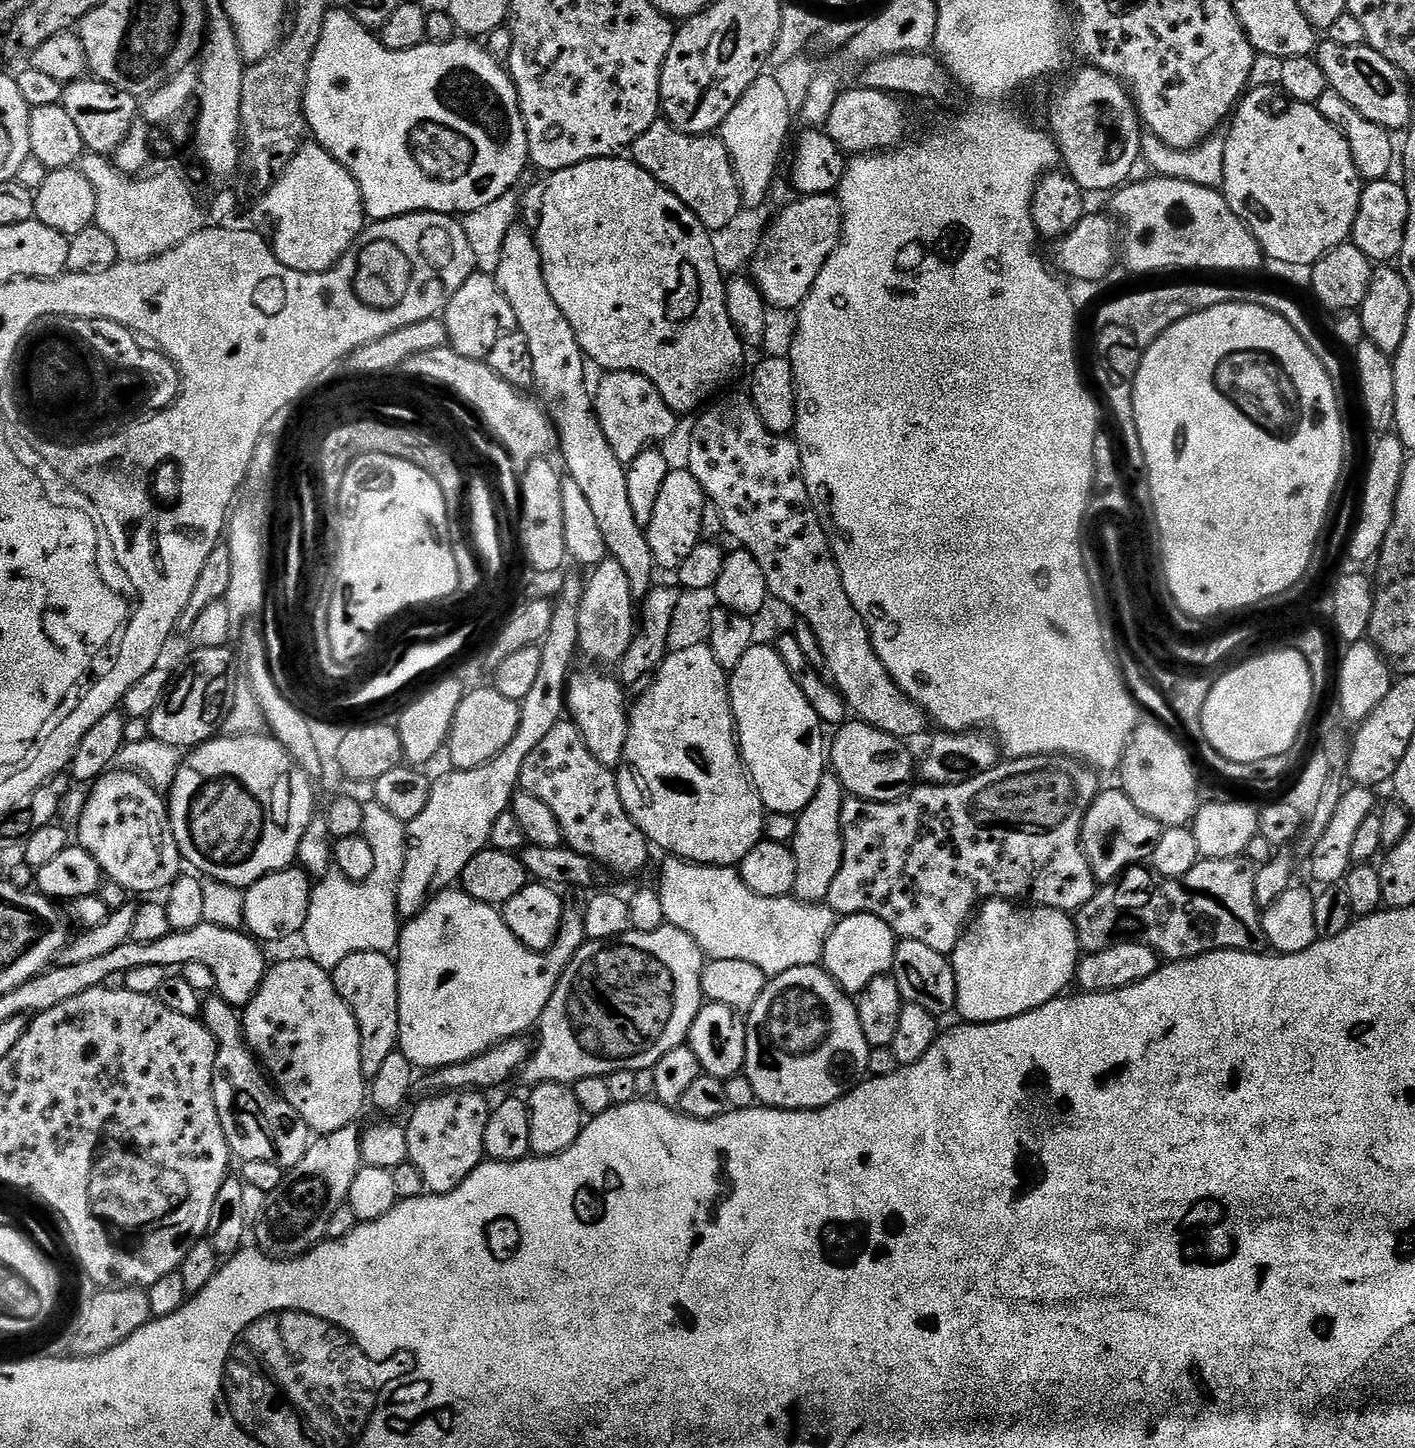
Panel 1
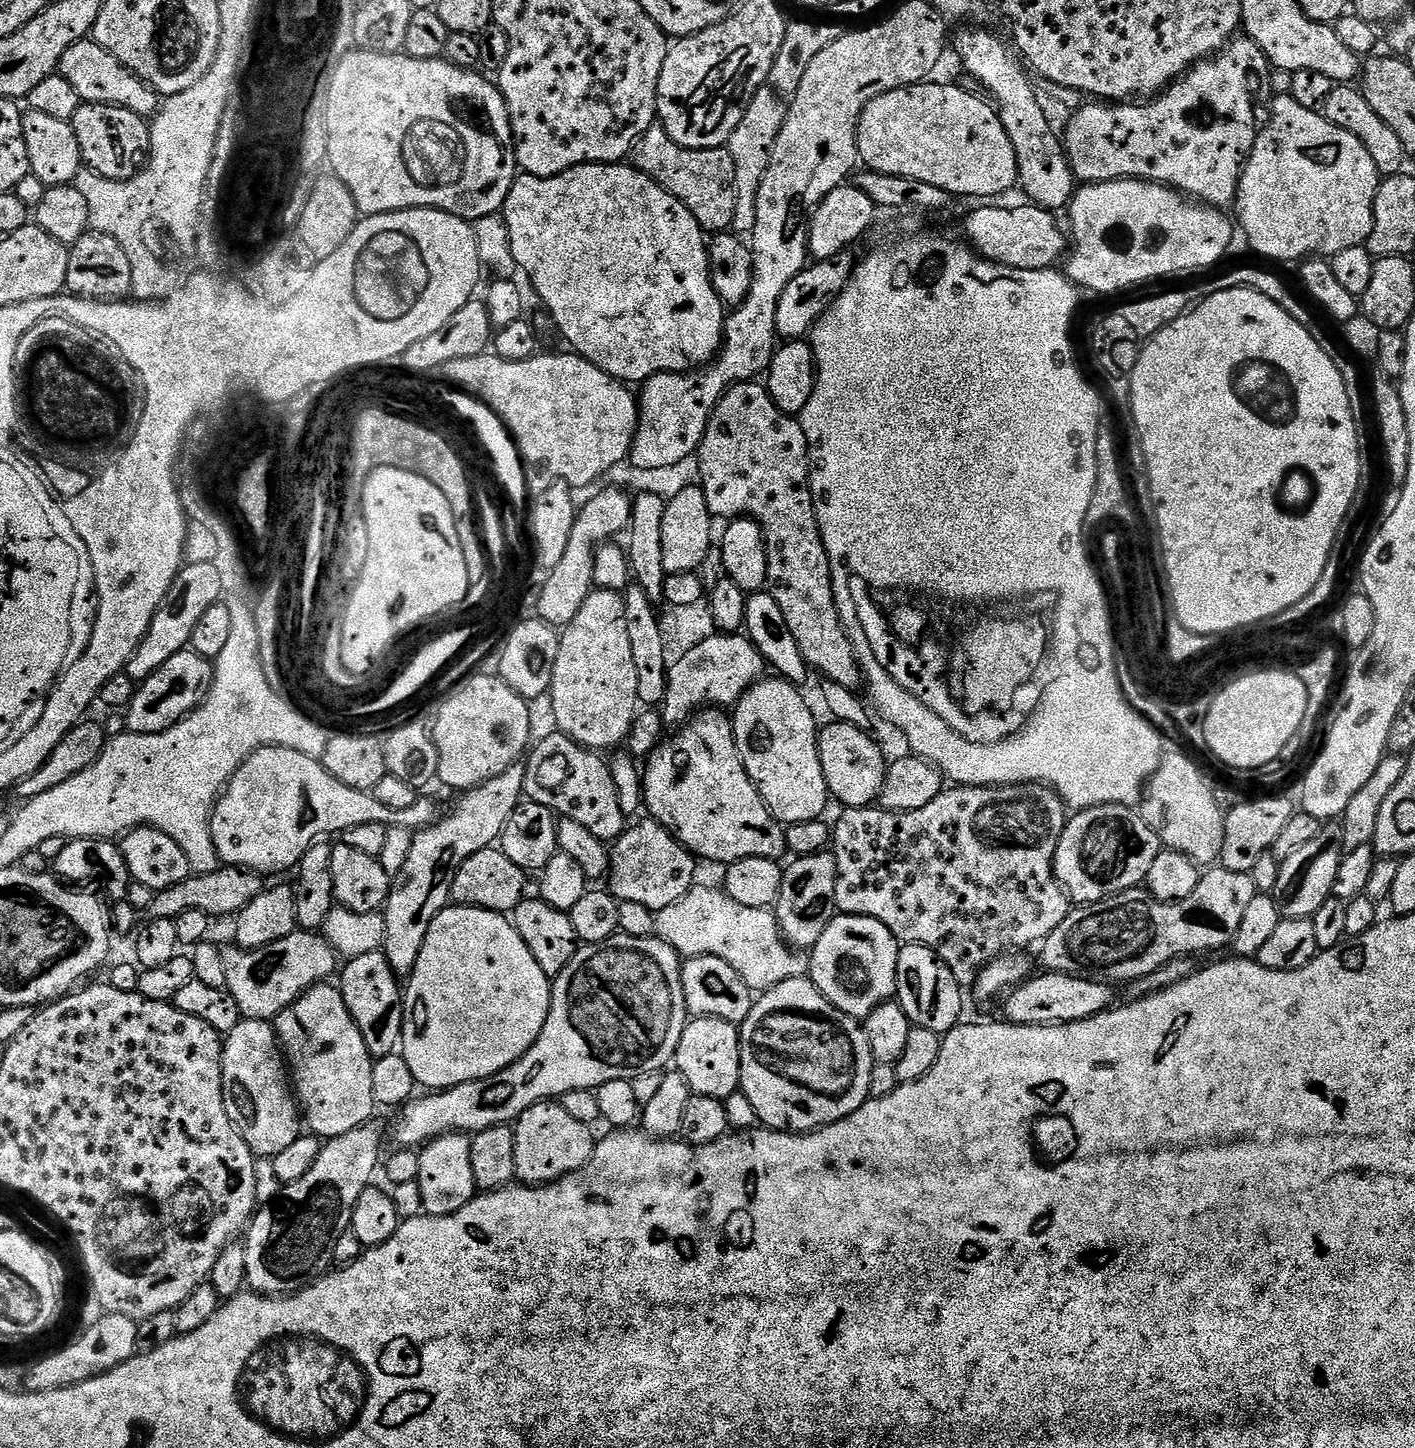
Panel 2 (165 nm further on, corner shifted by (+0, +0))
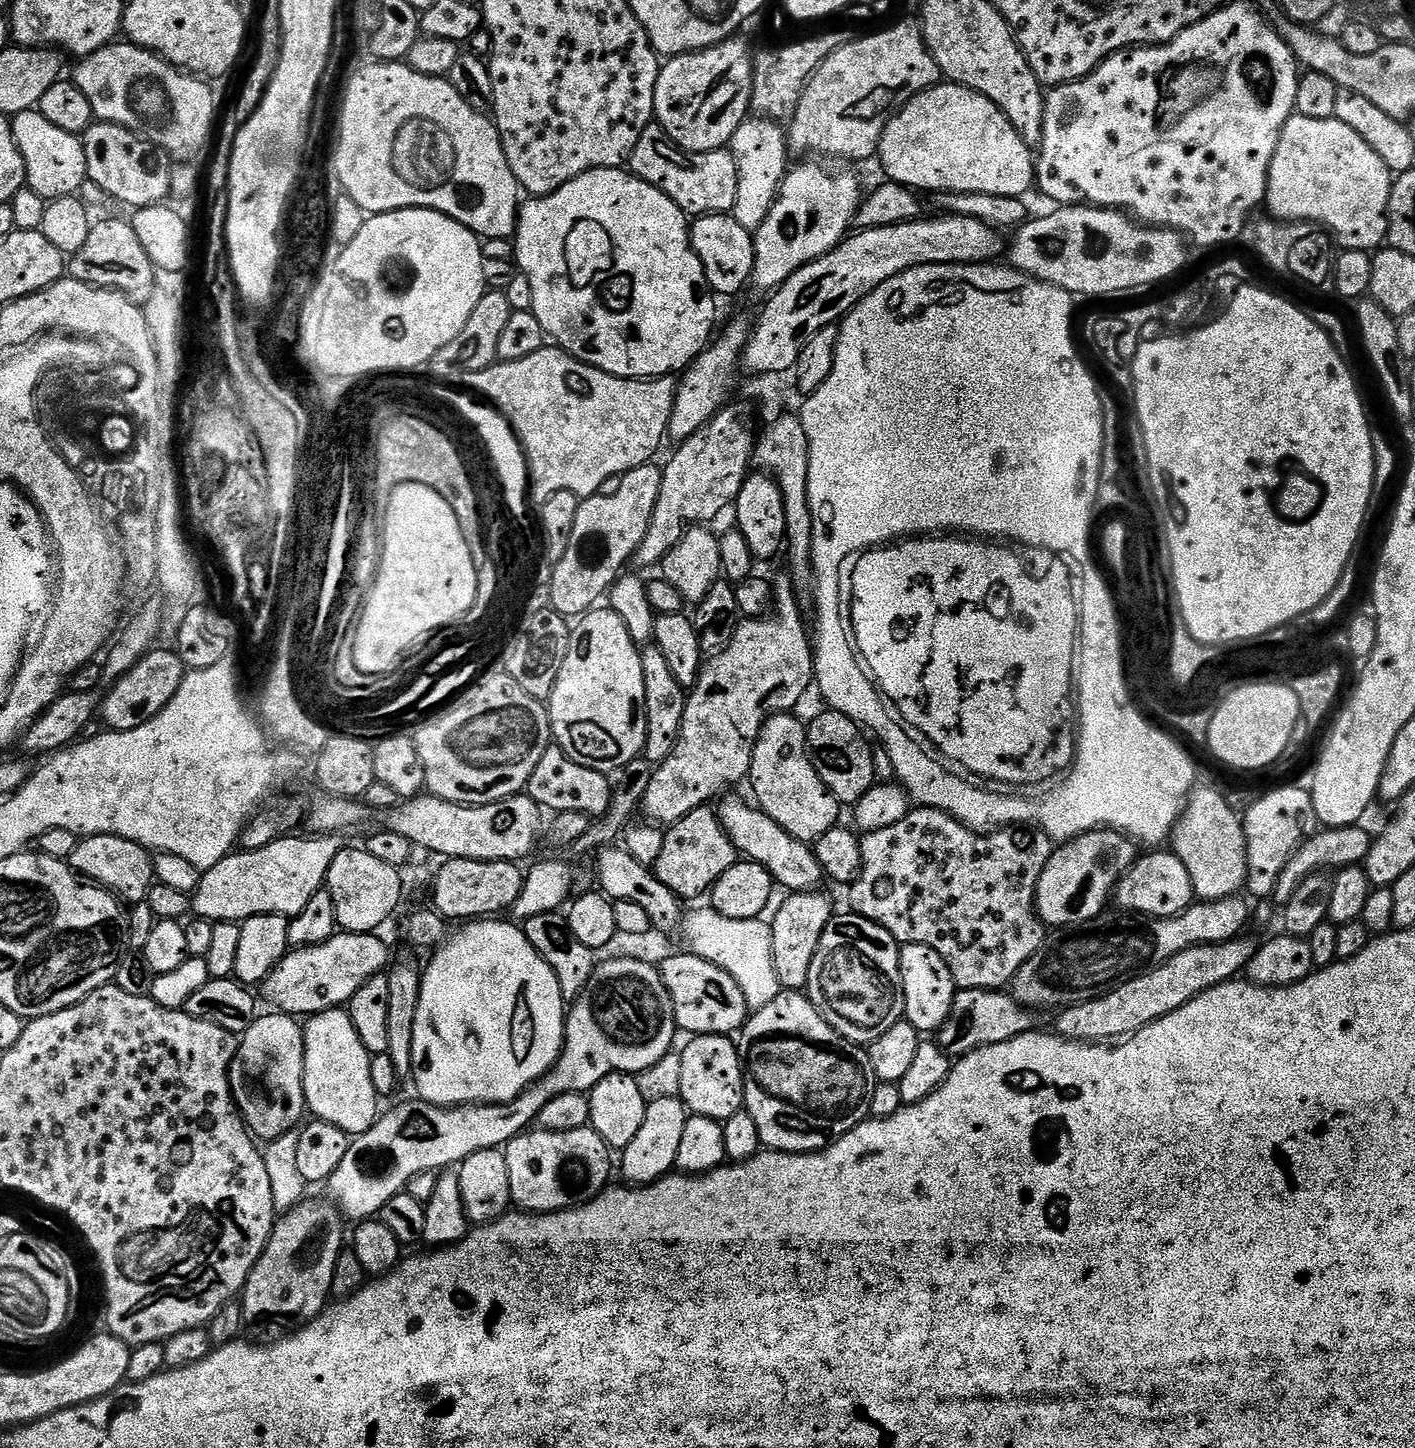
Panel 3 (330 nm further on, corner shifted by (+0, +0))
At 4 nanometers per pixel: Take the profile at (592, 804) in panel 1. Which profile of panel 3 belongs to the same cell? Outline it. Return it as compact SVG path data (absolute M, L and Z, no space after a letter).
M549 746L542 754L538 766L534 766L534 774L530 774L526 794L541 809L548 811L549 808L552 814L577 812L590 818L599 818L608 812L613 791L613 781L605 773L578 766L578 762L571 760L562 749Z

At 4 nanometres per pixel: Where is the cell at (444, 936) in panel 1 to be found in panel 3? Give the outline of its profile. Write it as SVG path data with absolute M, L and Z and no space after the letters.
M481 918L457 927L460 929L458 929L452 937L449 935L447 939L445 939L444 944L431 953L432 961L429 962L428 969L426 967L423 969L420 982L420 997L418 998L418 1014L414 1018L414 1054L412 1055L412 1075L410 1080L411 1083L416 1083L415 1095L428 1104L437 1104L439 1108L455 1108L462 1104L510 1104L514 1098L521 1096L530 1085L535 1084L537 1080L543 1078L543 1076L556 1065L560 1057L560 1051L564 1049L564 1021L566 1019L564 992L558 986L558 978L554 974L554 970L550 970L550 966L544 961L542 954L538 954L538 950L534 950L534 946L530 946L523 927L521 927L519 923L511 923L512 924L507 924L504 918Z

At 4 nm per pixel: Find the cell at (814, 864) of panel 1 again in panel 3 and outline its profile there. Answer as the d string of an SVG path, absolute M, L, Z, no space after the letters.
M817 890L789 895L789 900L777 910L776 917L771 917L774 970L778 974L781 989L807 989L810 962L814 962L818 942L822 942L822 934L834 915L831 898L822 893L823 891Z

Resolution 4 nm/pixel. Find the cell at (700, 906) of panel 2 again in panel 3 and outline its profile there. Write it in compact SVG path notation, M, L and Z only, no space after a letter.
M704 906L697 912L687 913L686 928L688 924L687 951L702 958L706 962L714 962L746 994L749 1009L755 1010L762 1006L770 1006L774 998L778 998L781 986L778 974L774 970L774 954L772 953L772 925L767 919L735 920L718 914L711 906Z

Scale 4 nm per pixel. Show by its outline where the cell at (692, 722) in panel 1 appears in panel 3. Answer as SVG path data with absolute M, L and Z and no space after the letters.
M728 800L718 808L720 824L726 830L737 853L756 864L761 864L779 887L781 884L782 887L789 888L789 893L817 891L821 887L820 883L825 883L826 877L822 866L818 866L815 851L805 841L782 830L782 826L778 826L778 822L761 812L759 807L749 804L743 804L740 800Z

